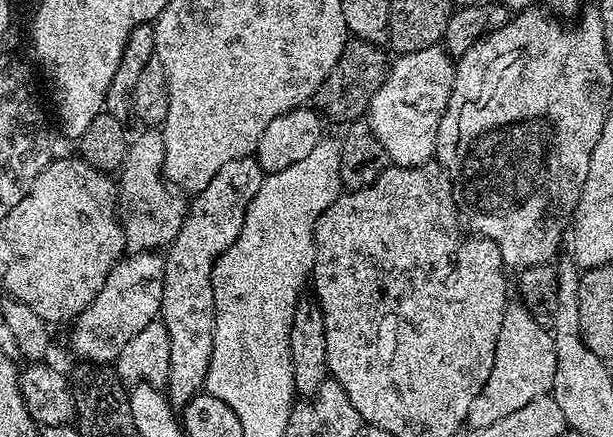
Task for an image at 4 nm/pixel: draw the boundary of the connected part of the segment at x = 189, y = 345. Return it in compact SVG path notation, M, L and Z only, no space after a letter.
M256 155L234 158L231 162L226 162L215 173L215 178L211 178L211 182L207 182L205 189L192 197L185 213L183 226L164 253L163 282L165 289L161 299L160 319L167 326L167 334L171 338L167 395L169 403L173 405L174 409L184 408L186 402L205 387L207 370L211 362L211 350L213 349L213 331L215 330L213 267L217 259L239 238L239 234L243 230L243 218L247 218L247 206L251 206L251 198L255 198L255 194L259 194L259 186L264 182L265 177L266 173L262 172L261 163L257 161Z

